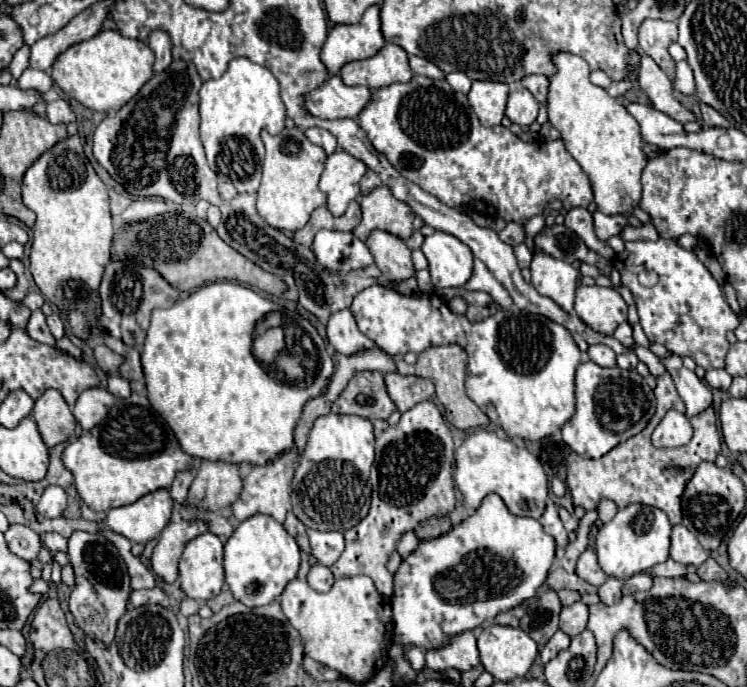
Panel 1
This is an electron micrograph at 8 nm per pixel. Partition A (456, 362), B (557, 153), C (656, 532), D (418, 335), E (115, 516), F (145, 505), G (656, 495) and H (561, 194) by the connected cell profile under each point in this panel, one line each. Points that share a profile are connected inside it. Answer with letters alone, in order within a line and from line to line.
A
B H
C
D
E F
G

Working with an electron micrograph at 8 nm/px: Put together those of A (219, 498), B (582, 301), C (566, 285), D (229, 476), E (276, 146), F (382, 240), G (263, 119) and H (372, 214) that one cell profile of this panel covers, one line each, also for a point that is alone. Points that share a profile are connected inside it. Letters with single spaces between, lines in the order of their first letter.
A D
B
C
E
F
G
H

